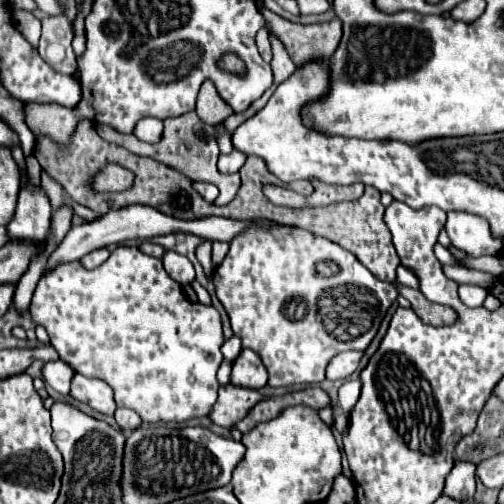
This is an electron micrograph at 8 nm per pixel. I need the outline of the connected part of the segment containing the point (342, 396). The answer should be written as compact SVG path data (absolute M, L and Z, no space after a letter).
M347 380L341 388L339 388L339 406L343 408L343 412L349 414L349 410L355 406L355 402L359 400L361 393L360 380Z

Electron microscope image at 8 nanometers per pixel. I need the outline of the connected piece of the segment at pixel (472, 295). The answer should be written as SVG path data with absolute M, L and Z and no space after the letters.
M459 286L459 298L465 306L471 306L471 308L477 308L483 304L487 292L479 286Z

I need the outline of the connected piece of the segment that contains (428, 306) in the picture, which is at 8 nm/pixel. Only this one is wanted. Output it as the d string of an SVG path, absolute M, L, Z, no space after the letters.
M397 286L399 294L405 296L413 310L419 314L419 318L425 322L425 324L431 324L431 326L447 326L451 324L453 320L457 320L457 312L449 306L443 306L443 304L433 304L429 302L421 290L413 290L413 288L407 288L407 286Z

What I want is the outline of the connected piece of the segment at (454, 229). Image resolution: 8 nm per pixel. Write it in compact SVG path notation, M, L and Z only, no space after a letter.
M449 212L445 230L455 248L465 250L469 256L501 254L501 238L493 238L485 218L467 212Z

